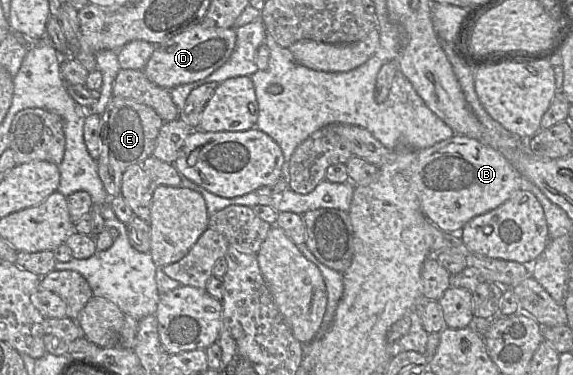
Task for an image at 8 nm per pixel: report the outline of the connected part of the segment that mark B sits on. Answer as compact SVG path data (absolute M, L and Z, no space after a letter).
M458 134L417 151L417 158L412 163L412 181L422 212L430 222L448 233L460 233L472 218L499 207L521 189L521 179L520 173L500 152Z

